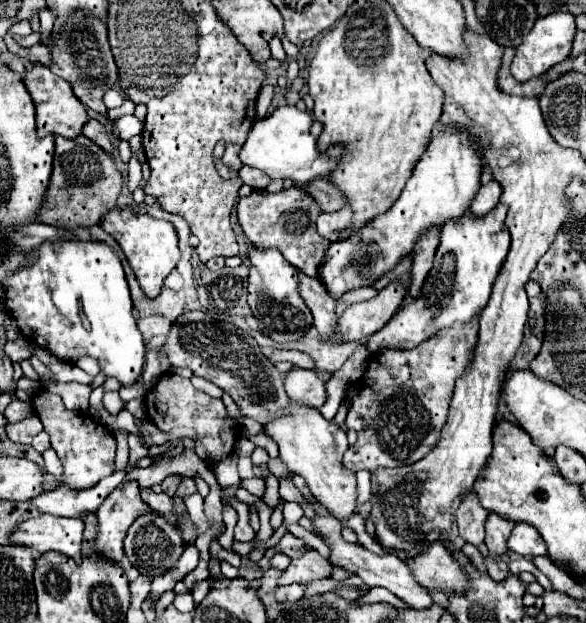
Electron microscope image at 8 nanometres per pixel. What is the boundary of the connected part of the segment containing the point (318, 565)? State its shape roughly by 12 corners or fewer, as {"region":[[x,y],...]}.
{"region":[[309,550],[291,562],[281,584],[331,578],[327,558]]}

